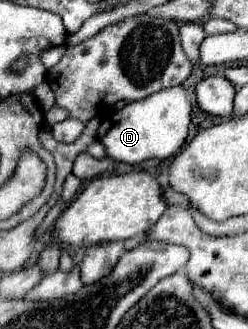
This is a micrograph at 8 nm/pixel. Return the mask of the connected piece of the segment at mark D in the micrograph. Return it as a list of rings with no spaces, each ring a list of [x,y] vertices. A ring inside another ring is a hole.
[[[177,85],[153,93],[147,99],[133,101],[125,109],[115,111],[111,117],[101,121],[97,139],[105,145],[107,155],[115,161],[139,165],[147,159],[169,159],[173,157],[185,143],[187,131],[191,123],[191,101],[187,91]]]

